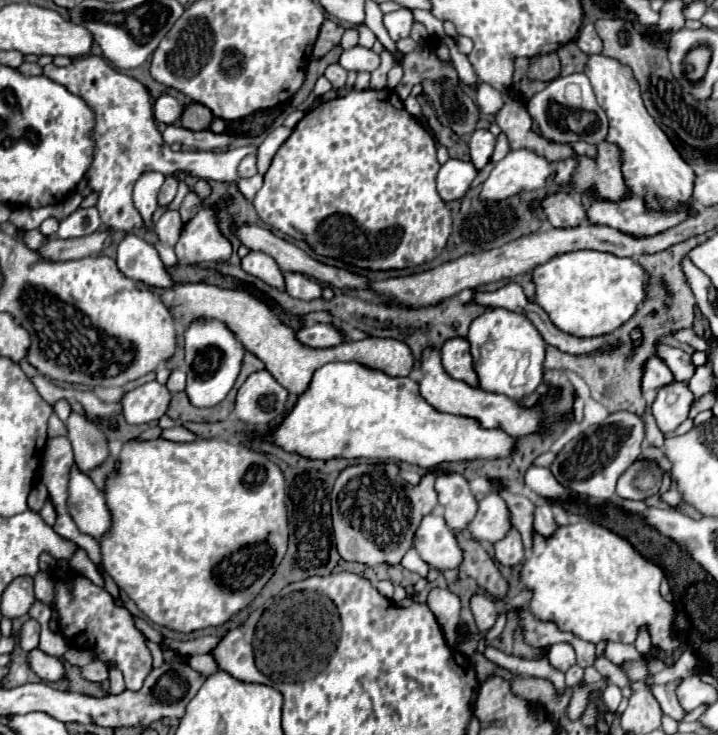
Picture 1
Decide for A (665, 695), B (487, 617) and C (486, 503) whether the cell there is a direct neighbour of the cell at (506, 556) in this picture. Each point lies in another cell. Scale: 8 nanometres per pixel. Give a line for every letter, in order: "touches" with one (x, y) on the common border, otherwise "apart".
A: apart
B: apart
C: touches (503, 537)

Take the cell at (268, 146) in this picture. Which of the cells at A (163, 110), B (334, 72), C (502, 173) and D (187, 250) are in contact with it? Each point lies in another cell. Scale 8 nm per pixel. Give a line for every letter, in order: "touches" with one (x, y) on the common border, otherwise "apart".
A: apart
B: apart
C: apart
D: apart

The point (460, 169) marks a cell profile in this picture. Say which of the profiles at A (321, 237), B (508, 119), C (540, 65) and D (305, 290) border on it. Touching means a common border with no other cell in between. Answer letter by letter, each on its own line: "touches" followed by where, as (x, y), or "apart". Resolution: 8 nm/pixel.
A: touches (436, 186)
B: apart
C: apart
D: apart

